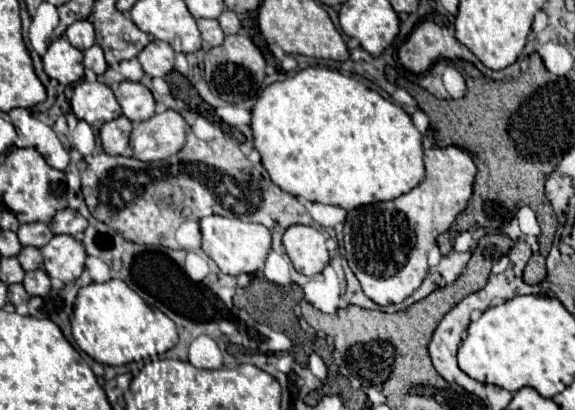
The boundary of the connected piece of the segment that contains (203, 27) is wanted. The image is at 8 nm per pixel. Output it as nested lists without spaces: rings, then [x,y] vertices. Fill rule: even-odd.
[[[198,19],[198,29],[200,29],[202,39],[206,43],[210,43],[212,47],[222,45],[224,33],[222,33],[222,29],[220,29],[220,25],[218,25],[216,19]]]

